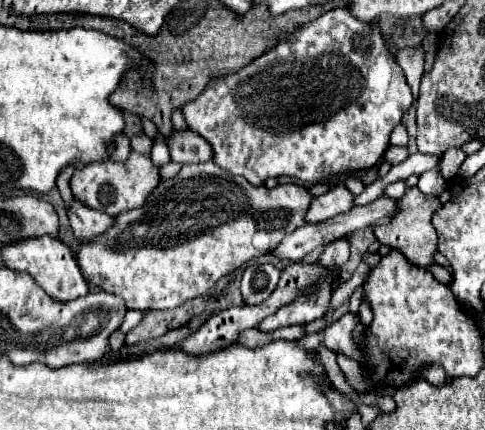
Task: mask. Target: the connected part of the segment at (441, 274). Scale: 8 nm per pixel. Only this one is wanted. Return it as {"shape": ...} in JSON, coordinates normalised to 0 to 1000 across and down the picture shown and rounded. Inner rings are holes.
{"shape":[[[895,614],[885,623],[880,623],[880,628],[889,633],[905,656],[913,658],[920,665],[928,663],[932,651],[930,637],[924,630],[924,626],[918,623],[915,619],[905,614]]]}

